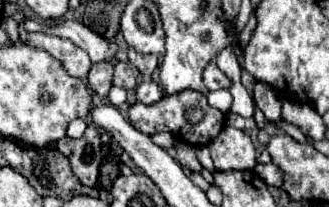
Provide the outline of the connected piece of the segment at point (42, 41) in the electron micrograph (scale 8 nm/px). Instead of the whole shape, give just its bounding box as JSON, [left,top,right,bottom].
[19,23,91,79]

